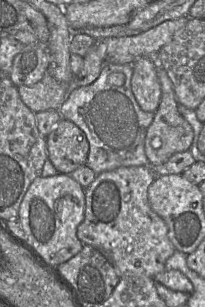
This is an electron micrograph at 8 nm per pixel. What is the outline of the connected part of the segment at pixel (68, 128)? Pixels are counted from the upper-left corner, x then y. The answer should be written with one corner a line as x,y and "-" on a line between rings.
61,119
46,137
47,156
58,173
70,175
85,166
89,143
84,132
73,122

